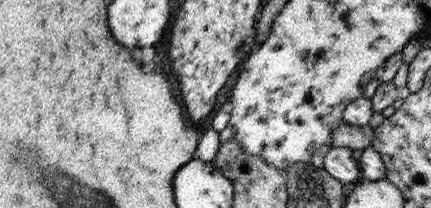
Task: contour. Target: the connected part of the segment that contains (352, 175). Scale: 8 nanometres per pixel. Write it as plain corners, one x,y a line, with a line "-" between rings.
331,147
325,154
324,168
339,181
347,182
351,186
362,180
360,167
349,147

